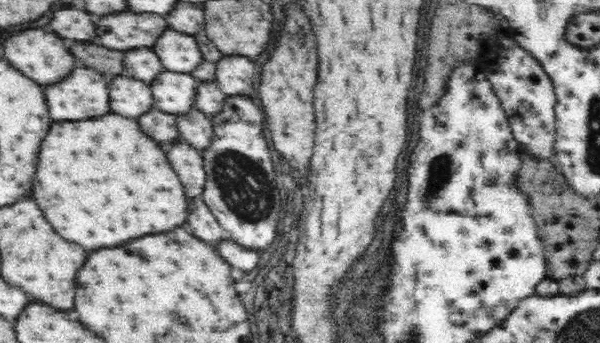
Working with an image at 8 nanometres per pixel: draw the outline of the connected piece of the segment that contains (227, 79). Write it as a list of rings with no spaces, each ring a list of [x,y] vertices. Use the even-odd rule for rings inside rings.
[[[225,57],[217,63],[217,85],[231,97],[243,97],[251,91],[255,63],[247,57]]]

